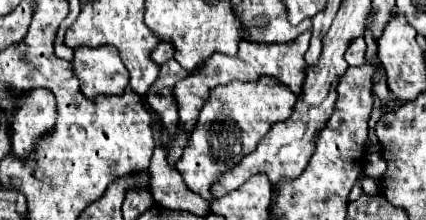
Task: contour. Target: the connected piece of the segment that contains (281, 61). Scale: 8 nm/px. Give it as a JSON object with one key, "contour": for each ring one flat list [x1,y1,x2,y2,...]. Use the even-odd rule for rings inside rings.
{"contour":[[306,33,306,37,302,35,300,39,296,39,294,45,292,43,256,45,256,43,250,43,250,41,242,41,238,53,232,55,232,57,228,57,224,53,214,53,212,57,208,57,198,71,188,75,184,81,176,83,176,87,174,87,182,127,188,129,188,131,192,131,196,127,196,117,198,117,202,105,206,103,210,91,216,85,226,85,226,83,232,83,232,81,256,81,260,75,270,75,270,77,276,77,278,81,282,81,284,85,288,85,292,93,300,95,302,81,304,81,304,59,302,59,304,53,298,49,298,41,308,47,308,39,310,39,310,33]]}

